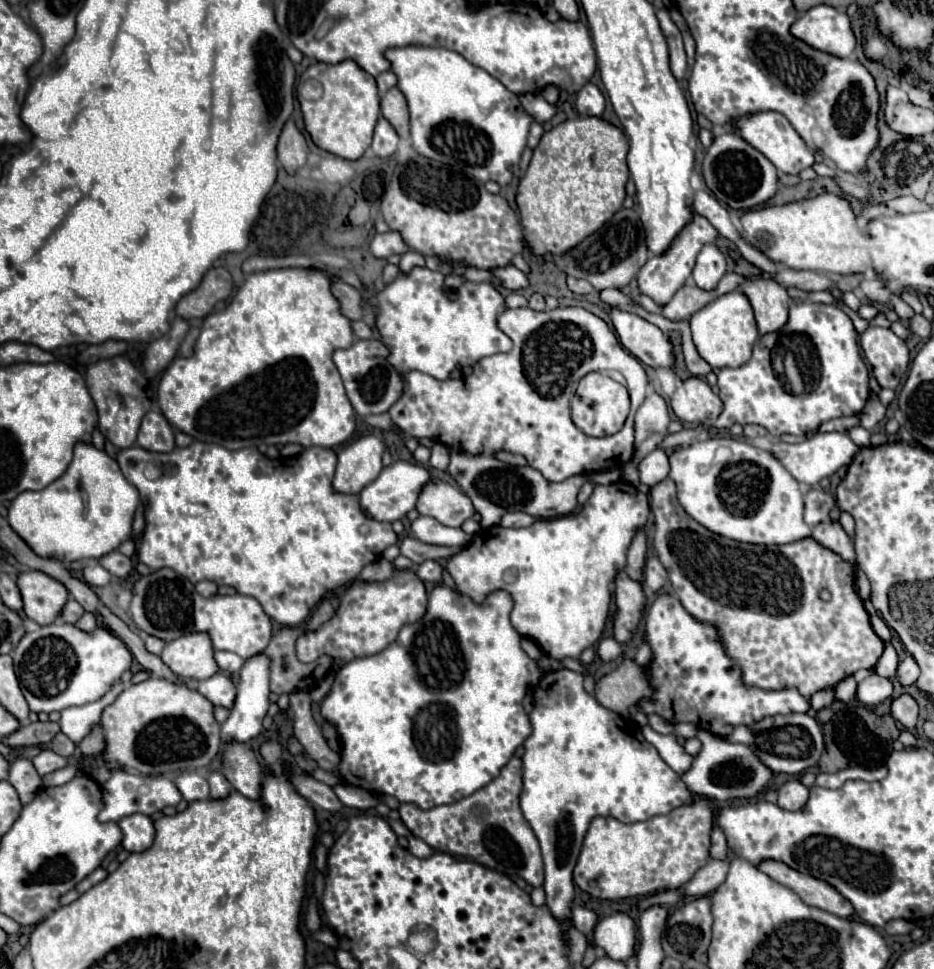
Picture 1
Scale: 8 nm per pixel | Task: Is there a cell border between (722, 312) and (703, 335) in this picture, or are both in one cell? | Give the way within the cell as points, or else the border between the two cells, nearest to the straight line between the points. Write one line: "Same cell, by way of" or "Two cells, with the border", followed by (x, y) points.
Same cell, by way of (705, 317)

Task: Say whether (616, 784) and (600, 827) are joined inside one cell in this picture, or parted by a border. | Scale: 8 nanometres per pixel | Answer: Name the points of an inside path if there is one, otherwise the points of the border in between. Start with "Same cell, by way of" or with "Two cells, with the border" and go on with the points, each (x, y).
Two cells, with the border (578, 860), (585, 834), (594, 817), (614, 817), (614, 819), (627, 824), (645, 821)

